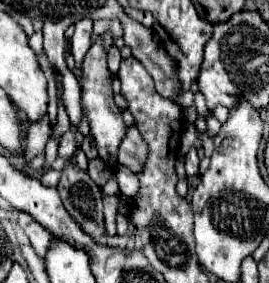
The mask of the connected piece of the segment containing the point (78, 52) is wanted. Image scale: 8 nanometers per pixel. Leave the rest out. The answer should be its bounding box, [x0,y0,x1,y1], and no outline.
[73,18,91,68]

